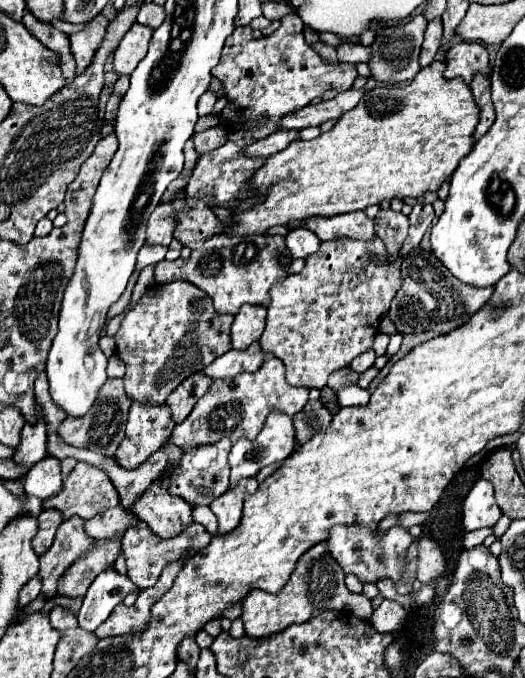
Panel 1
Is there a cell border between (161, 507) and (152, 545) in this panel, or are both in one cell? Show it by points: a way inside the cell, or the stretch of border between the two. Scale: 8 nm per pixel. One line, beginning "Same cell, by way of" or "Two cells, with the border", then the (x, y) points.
Two cells, with the border (138, 520), (144, 521), (155, 535), (164, 540), (177, 538), (177, 535), (180, 535), (194, 522)

